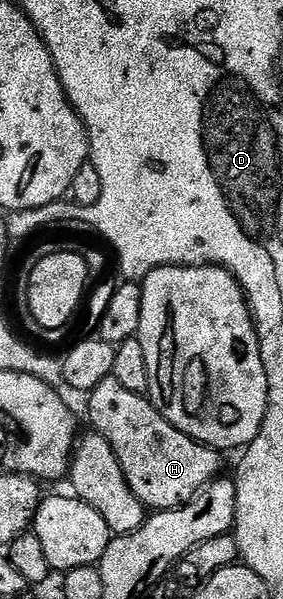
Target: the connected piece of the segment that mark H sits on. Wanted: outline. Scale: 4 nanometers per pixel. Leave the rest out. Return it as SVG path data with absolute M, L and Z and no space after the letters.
M113 378L100 382L89 393L90 420L93 431L99 432L112 446L132 494L150 510L180 508L189 504L207 484L219 479L223 453L209 448L188 434L176 430L146 396L137 396Z

